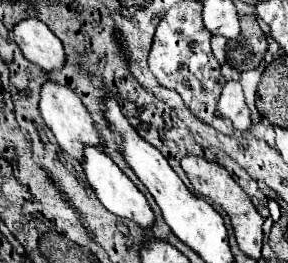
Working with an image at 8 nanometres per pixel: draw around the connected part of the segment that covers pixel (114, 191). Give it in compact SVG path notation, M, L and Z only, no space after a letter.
M85 147L83 149L83 159L81 159L81 167L85 171L85 177L89 181L89 185L93 187L97 199L115 215L119 217L127 217L135 223L139 223L141 227L151 227L153 225L153 211L145 199L145 195L135 187L135 183L97 147Z

